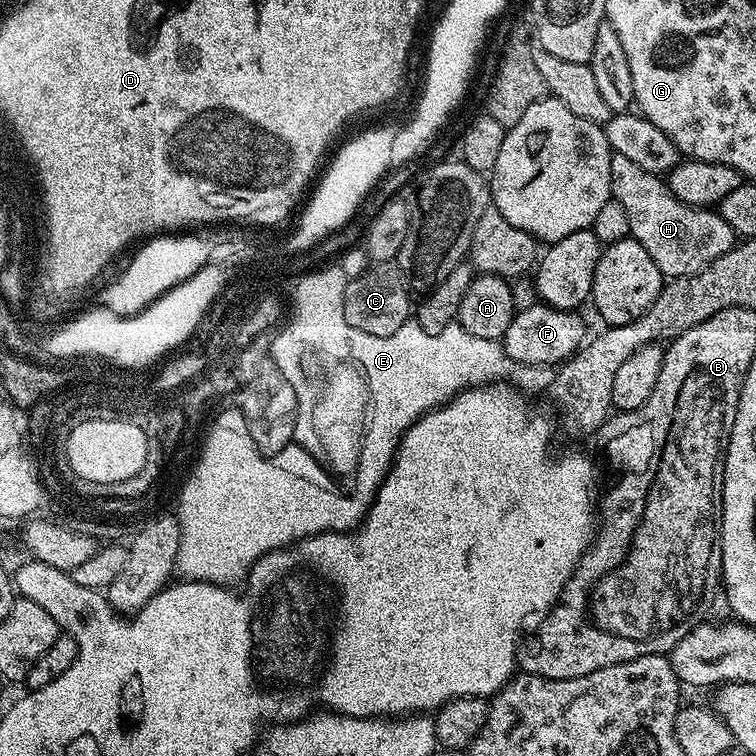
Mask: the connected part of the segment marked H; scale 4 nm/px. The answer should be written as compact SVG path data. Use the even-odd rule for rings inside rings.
M613 155L610 162L612 199L626 210L630 236L654 258L654 266L666 278L698 274L714 258L722 258L738 243L738 233L711 207L683 204L671 193L661 177L642 170L630 158Z

